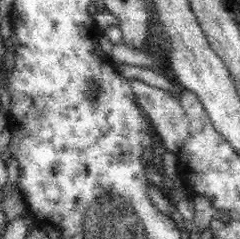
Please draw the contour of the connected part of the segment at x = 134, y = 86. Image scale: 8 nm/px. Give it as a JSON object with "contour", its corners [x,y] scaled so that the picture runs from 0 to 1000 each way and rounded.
{"contour":[[[542,335],[554,410],[571,414],[579,452],[617,481],[671,565],[692,623],[708,636],[746,632],[750,607],[783,577],[792,552],[792,506],[767,452],[746,435],[742,414],[717,406],[704,381],[663,364],[617,356],[583,335]]]}

